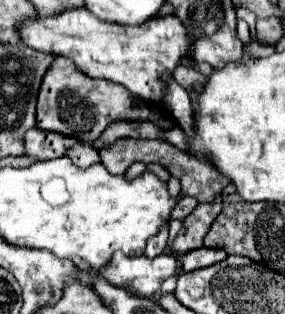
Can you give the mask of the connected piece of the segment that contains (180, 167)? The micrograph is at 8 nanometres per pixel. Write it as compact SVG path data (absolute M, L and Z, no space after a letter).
M118 139L116 143L110 143L108 147L100 149L100 159L102 159L104 167L112 175L124 175L124 171L132 163L136 163L136 161L142 161L146 165L148 163L158 163L158 165L166 167L168 173L180 181L182 195L190 195L190 197L198 199L198 203L210 203L210 201L214 201L222 193L222 189L230 183L208 161L196 159L194 155L186 155L186 151L180 151L174 145L170 145L168 141L160 141L160 139L158 141L150 141L150 139L148 141L146 139Z

